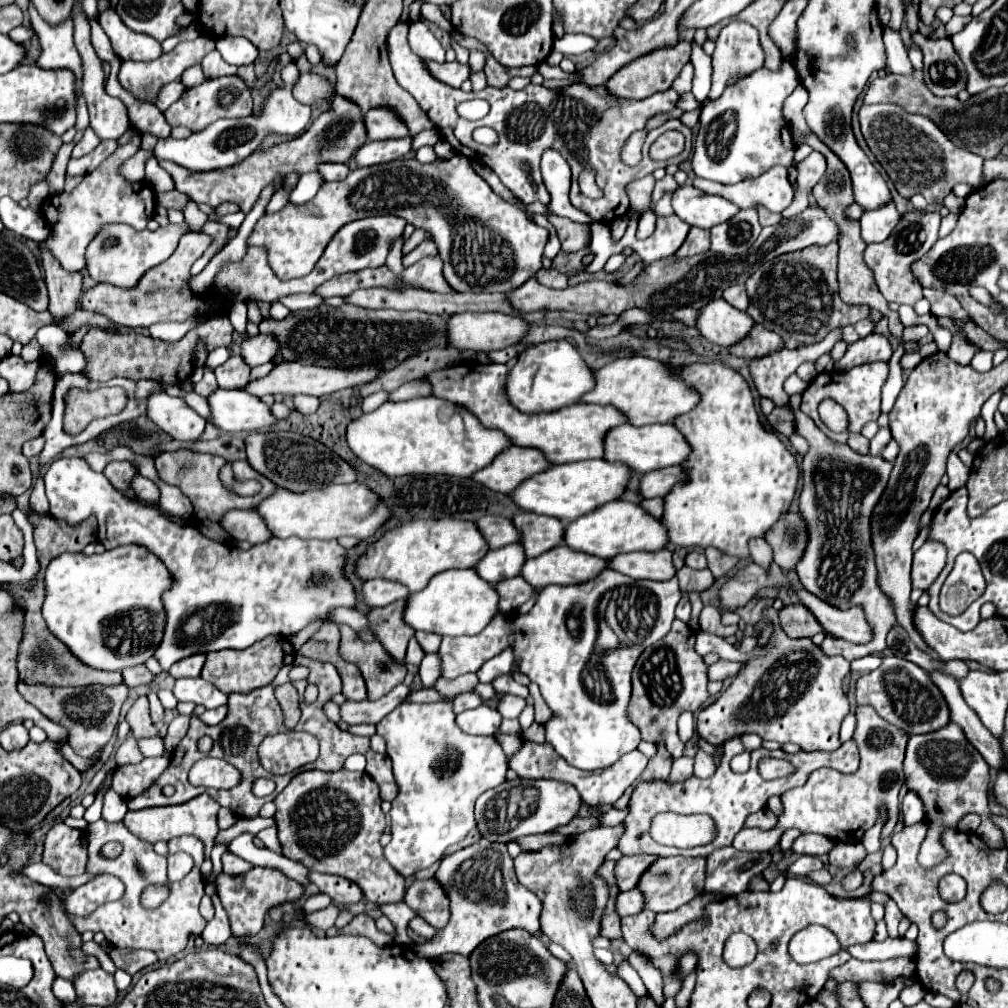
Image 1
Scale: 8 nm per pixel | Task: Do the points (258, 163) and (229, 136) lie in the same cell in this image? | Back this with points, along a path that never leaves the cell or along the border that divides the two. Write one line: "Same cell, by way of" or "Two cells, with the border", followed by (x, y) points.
Two cells, with the border (159, 160), (171, 161), (173, 164), (184, 166), (190, 171), (206, 172), (233, 167), (238, 163), (242, 163), (242, 161), (245, 161), (261, 149)

